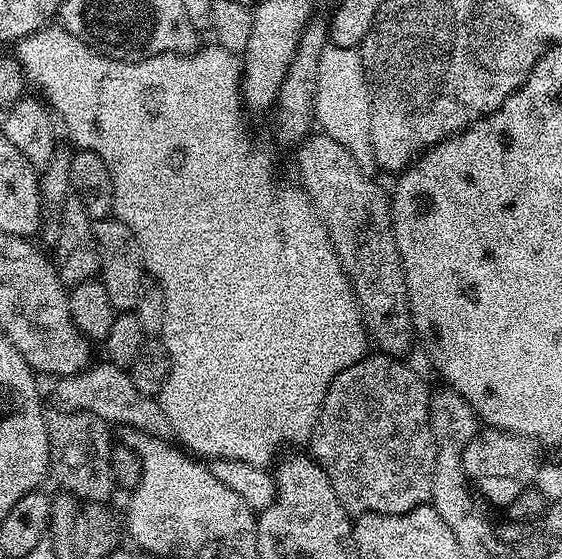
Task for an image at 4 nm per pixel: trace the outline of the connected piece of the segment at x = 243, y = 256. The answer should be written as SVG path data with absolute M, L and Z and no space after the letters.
M47 26L18 41L16 59L26 71L27 81L43 92L41 95L45 103L56 116L58 111L70 135L69 143L75 149L95 152L104 158L104 166L108 166L114 187L114 216L124 222L132 234L136 234L145 271L164 290L164 330L160 339L170 355L170 369L168 382L164 382L164 390L160 390L157 400L173 428L173 435L178 435L177 439L199 457L238 459L240 462L266 466L281 450L282 444L305 445L309 441L336 374L348 370L348 366L360 362L368 354L368 331L354 297L353 286L347 280L328 230L317 216L312 202L301 187L281 184L274 173L273 158L266 152L253 152L246 141L246 124L242 121L244 105L240 99L239 57L223 48L209 47L202 46L196 52L185 54L169 52L143 60L113 60L101 56L96 49L89 48L61 26Z

